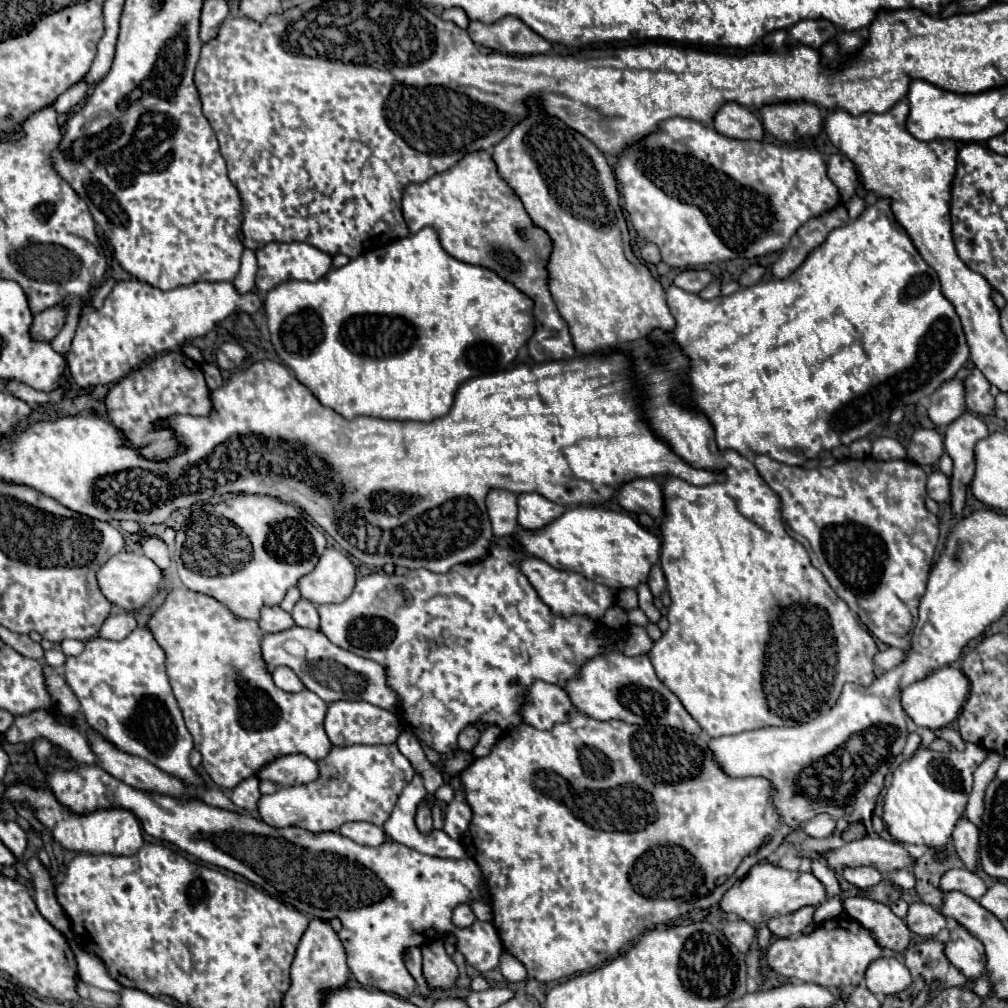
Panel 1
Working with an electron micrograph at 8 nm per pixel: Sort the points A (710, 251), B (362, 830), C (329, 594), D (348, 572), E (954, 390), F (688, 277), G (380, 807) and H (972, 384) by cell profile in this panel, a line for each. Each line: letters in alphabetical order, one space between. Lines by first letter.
A
B
C D
E
F
G
H

